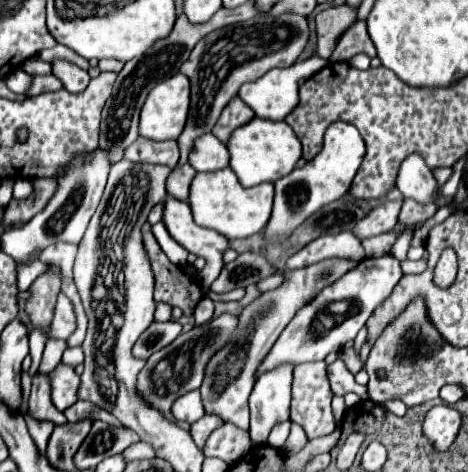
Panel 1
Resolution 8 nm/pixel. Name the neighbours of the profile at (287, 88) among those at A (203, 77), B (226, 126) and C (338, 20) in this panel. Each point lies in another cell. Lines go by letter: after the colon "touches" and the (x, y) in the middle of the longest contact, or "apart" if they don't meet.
A: touches (263, 74)
B: touches (247, 104)
C: touches (322, 58)

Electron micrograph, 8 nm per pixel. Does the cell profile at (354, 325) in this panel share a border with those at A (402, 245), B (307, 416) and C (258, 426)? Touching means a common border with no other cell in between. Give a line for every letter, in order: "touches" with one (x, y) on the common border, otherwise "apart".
A: touches (395, 257)
B: touches (308, 362)
C: touches (274, 368)

